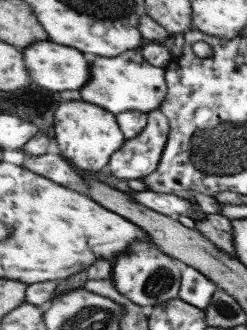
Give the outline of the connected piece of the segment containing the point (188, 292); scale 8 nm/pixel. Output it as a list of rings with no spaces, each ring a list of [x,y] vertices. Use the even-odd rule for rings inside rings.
[[[187,265],[182,272],[182,289],[179,297],[193,306],[205,310],[215,294],[218,286],[199,270]]]

